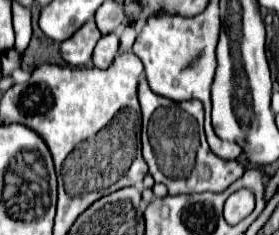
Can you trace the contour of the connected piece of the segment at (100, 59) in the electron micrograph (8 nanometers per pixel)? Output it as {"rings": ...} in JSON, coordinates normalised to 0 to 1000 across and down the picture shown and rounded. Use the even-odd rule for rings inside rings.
{"rings":[[[384,145],[384,153],[369,153],[369,162],[348,179],[348,196],[341,196],[333,272],[341,272],[348,289],[376,298],[376,289],[391,289],[391,281],[405,272],[419,221],[427,221],[427,153],[419,153],[419,145]]]}

